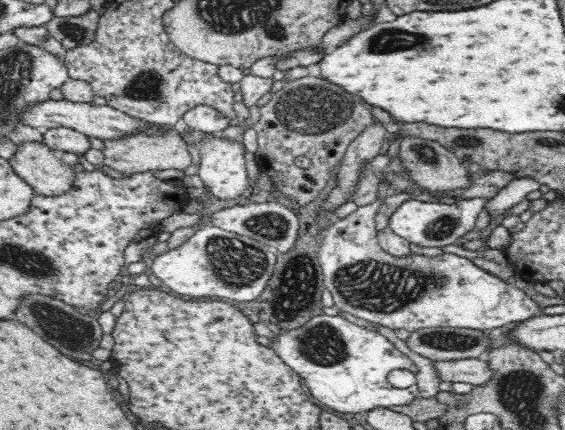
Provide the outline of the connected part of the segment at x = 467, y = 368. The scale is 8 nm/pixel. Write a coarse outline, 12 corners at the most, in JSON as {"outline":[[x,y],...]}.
{"outline":[[485,357],[436,362],[442,382],[482,386],[494,379]]}

